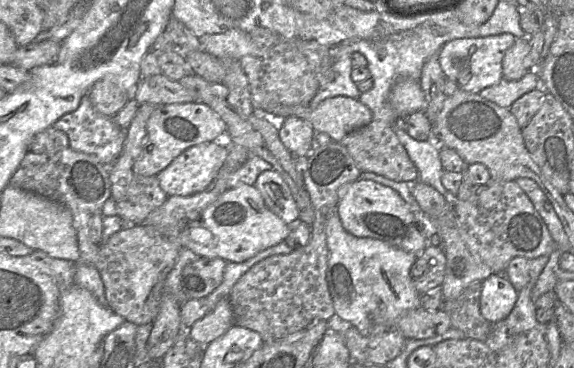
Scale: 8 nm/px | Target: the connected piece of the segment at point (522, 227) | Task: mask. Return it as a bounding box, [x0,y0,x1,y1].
[454,180,557,274]

